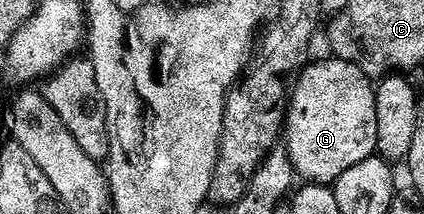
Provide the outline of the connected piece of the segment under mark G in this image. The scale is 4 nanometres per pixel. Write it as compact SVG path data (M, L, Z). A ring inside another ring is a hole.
M336 57L328 58L314 58L297 72L287 95L283 120L283 151L288 155L294 172L300 178L302 175L302 180L326 185L332 184L333 180L339 177L339 173L343 173L343 169L351 169L351 165L363 161L377 150L374 80L351 61L343 61Z

